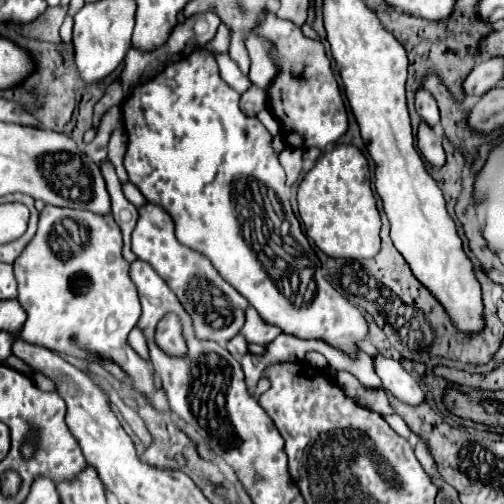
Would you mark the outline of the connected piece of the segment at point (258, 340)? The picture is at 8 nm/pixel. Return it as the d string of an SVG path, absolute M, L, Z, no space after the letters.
M248 307L248 311L246 311L246 323L242 327L242 335L248 337L250 343L267 346L280 333L281 330L278 327L268 325L266 321L260 319L260 315L256 313L254 307Z

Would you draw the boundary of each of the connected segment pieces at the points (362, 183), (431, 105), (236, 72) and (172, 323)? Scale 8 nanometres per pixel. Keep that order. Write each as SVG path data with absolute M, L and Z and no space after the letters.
M338 145L334 151L324 153L312 171L306 173L298 187L298 211L306 227L306 235L330 257L372 259L380 251L380 213L370 189L368 159L354 145Z
M420 89L416 93L416 111L418 115L422 117L424 123L428 123L430 127L436 127L440 123L440 115L438 115L438 105L434 101L434 97L426 91L426 89Z
M216 53L214 55L218 67L220 67L220 73L222 73L222 79L232 87L236 89L238 93L244 93L248 91L248 85L250 85L250 79L238 69L238 65L228 57L228 53Z
M164 315L162 321L156 327L156 345L168 353L170 357L186 357L186 339L182 335L180 319L170 315Z

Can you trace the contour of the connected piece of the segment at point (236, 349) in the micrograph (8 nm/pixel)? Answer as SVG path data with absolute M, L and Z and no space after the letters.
M236 335L236 337L228 343L228 351L230 351L236 359L240 359L240 357L248 351L248 341L246 341L242 335Z

